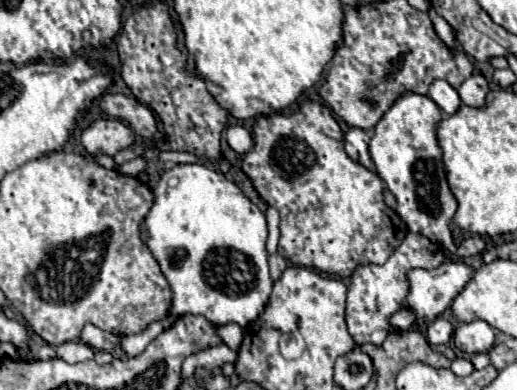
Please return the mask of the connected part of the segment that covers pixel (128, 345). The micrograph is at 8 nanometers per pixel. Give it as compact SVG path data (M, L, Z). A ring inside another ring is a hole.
M168 316L168 318L162 320L162 322L152 322L152 324L150 324L144 332L140 332L140 334L134 334L134 336L122 336L120 338L120 346L122 346L124 354L130 356L130 358L142 354L142 352L146 350L146 346L148 346L162 330L166 330L166 328L172 326L172 322L175 322L175 318Z

